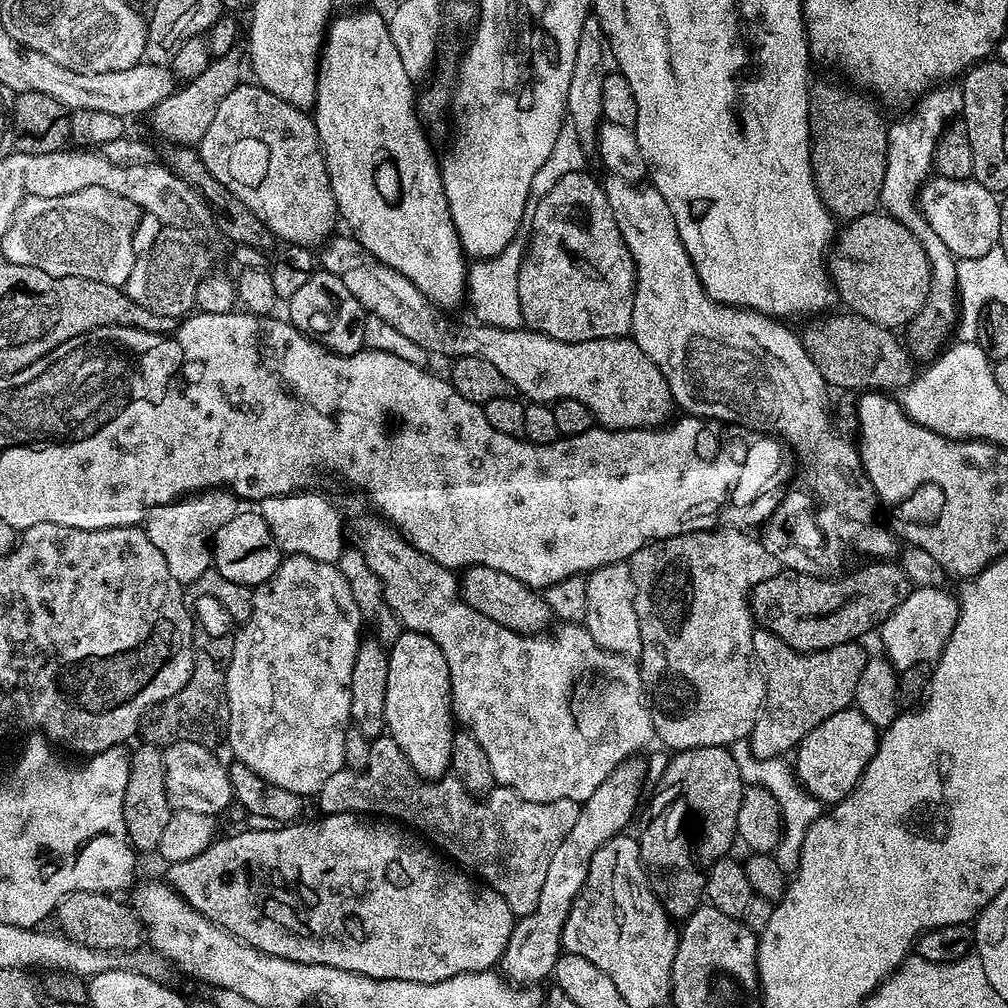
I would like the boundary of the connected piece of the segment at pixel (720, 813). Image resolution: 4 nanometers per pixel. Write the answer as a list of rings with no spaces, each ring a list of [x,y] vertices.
[[[727,747],[687,748],[684,752],[676,752],[669,759],[666,770],[659,778],[656,793],[652,801],[643,809],[648,821],[638,831],[640,860],[644,863],[644,872],[648,875],[648,884],[654,890],[658,902],[673,918],[687,918],[701,907],[705,899],[707,872],[716,860],[725,859],[737,843],[736,827],[738,826],[739,807],[746,785],[738,774],[738,766],[734,762],[731,751]]]

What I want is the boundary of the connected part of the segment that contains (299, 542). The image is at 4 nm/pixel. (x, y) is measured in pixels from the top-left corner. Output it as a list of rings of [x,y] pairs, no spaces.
[[[316,490],[271,496],[259,501],[258,511],[266,526],[270,526],[270,534],[274,534],[274,542],[278,542],[281,553],[336,564],[346,551],[344,524],[340,521],[339,510],[326,497],[312,491]]]

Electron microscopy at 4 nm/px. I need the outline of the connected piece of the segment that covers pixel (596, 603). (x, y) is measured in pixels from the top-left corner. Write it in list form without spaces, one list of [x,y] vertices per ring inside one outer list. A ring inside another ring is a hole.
[[[627,563],[607,564],[587,573],[586,618],[583,627],[587,628],[590,638],[594,638],[594,642],[598,642],[598,646],[602,646],[619,656],[639,657],[642,650],[642,634],[638,630],[638,614],[634,610],[634,602],[632,601],[632,575]]]

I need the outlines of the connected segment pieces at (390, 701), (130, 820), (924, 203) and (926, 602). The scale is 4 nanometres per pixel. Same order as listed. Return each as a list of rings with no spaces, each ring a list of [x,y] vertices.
[[[401,631],[398,642],[388,648],[384,727],[423,780],[439,780],[441,776],[449,775],[452,724],[450,666],[446,666],[446,657],[438,650],[438,642],[426,634]]]
[[[143,742],[137,744],[137,748],[131,749],[130,752],[132,765],[124,799],[126,828],[128,841],[131,842],[137,853],[150,852],[152,854],[156,852],[158,841],[162,839],[162,833],[166,825],[170,823],[174,809],[166,790],[166,766],[164,765],[163,751],[155,744]]]
[[[939,174],[925,180],[918,197],[920,213],[957,261],[982,258],[1000,242],[1000,205],[997,193],[971,178],[955,180]]]
[[[913,587],[906,602],[902,602],[902,606],[898,606],[880,625],[878,635],[884,647],[883,655],[896,670],[934,662],[942,654],[960,613],[959,599],[944,591],[943,587]]]

